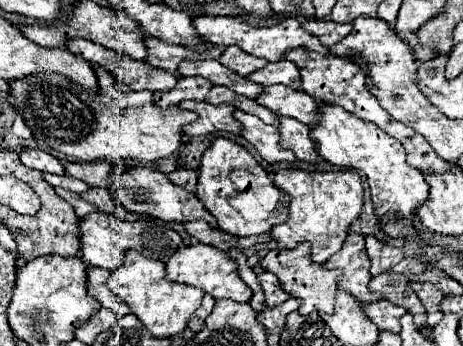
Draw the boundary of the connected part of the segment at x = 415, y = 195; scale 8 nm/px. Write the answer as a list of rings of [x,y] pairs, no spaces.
[[[321,106],[321,110],[321,124],[311,128],[311,140],[317,152],[333,166],[365,174],[371,188],[375,216],[379,218],[381,232],[385,236],[401,240],[417,238],[415,210],[427,202],[429,188],[423,174],[407,164],[401,142],[385,134],[375,124],[359,120],[339,106]]]

